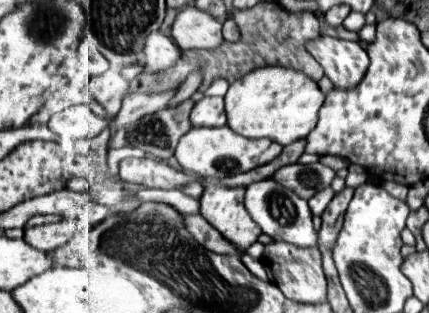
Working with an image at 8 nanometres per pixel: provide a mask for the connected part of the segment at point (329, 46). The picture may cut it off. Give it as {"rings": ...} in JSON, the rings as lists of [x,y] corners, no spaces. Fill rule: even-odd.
{"rings":[[[320,36],[308,42],[306,48],[314,54],[326,76],[340,90],[350,90],[358,86],[370,64],[366,50],[358,42]]]}

